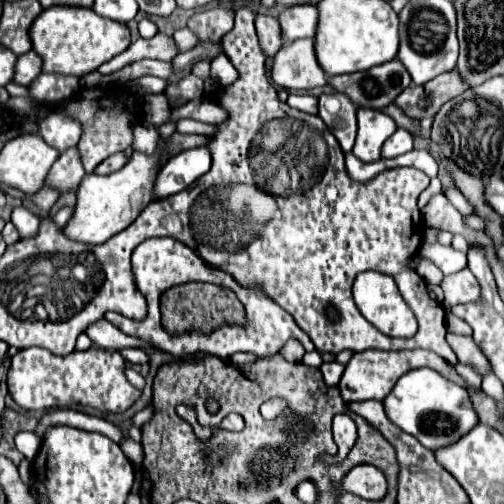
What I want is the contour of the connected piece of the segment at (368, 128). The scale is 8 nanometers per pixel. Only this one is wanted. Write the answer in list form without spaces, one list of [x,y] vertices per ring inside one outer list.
[[[357,110],[357,140],[353,146],[353,154],[363,162],[373,162],[381,158],[383,142],[397,130],[397,124],[391,116],[381,110]]]

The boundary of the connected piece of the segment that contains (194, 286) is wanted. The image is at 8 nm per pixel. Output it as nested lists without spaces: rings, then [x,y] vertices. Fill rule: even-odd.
[[[191,282],[191,284],[181,284],[169,288],[161,296],[161,314],[163,314],[163,326],[169,332],[213,332],[221,324],[243,324],[245,322],[245,310],[243,304],[237,300],[237,296],[223,286],[215,284],[201,284],[201,282]]]

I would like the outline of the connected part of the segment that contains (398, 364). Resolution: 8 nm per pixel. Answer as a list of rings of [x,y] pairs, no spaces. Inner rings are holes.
[[[365,350],[365,352],[357,352],[351,356],[349,364],[345,366],[345,372],[341,376],[339,382],[339,392],[341,398],[345,402],[359,402],[359,400],[383,400],[389,390],[395,386],[395,382],[409,370],[413,368],[421,368],[421,366],[429,366],[437,372],[441,372],[445,378],[461,384],[467,388],[467,384],[463,382],[463,378],[455,372],[453,366],[449,366],[443,358],[439,358],[433,352],[427,350],[399,350],[399,352],[381,352],[381,350]]]

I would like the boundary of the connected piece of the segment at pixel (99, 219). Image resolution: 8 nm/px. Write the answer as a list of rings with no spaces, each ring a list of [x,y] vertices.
[[[167,138],[159,140],[159,148],[153,156],[133,152],[131,160],[121,170],[109,176],[87,174],[85,180],[81,180],[81,188],[77,188],[77,204],[73,216],[63,226],[63,234],[69,240],[77,240],[85,244],[103,244],[111,236],[133,224],[135,218],[141,214],[141,210],[153,200],[151,194],[153,194],[155,176],[159,172],[159,156],[165,146],[165,140]]]

